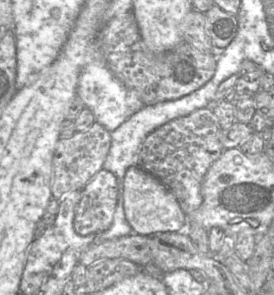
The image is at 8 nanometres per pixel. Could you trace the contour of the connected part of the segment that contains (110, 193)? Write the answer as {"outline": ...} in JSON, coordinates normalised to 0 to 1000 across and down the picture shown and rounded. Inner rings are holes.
{"outline":[[[369,573],[296,644],[266,773],[292,800],[387,783],[409,759],[431,671],[420,593]]]}

